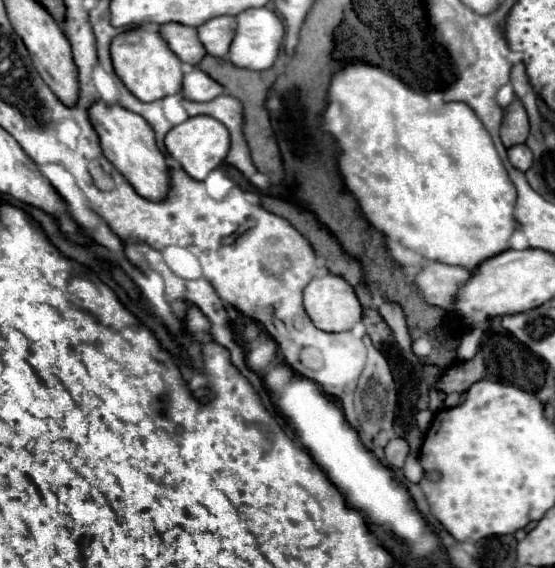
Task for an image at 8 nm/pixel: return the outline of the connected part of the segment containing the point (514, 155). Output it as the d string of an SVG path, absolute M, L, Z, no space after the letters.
M517 144L517 146L511 146L507 150L509 154L509 162L513 168L521 170L521 172L527 172L533 164L533 156L531 156L531 150L525 146L525 144Z

